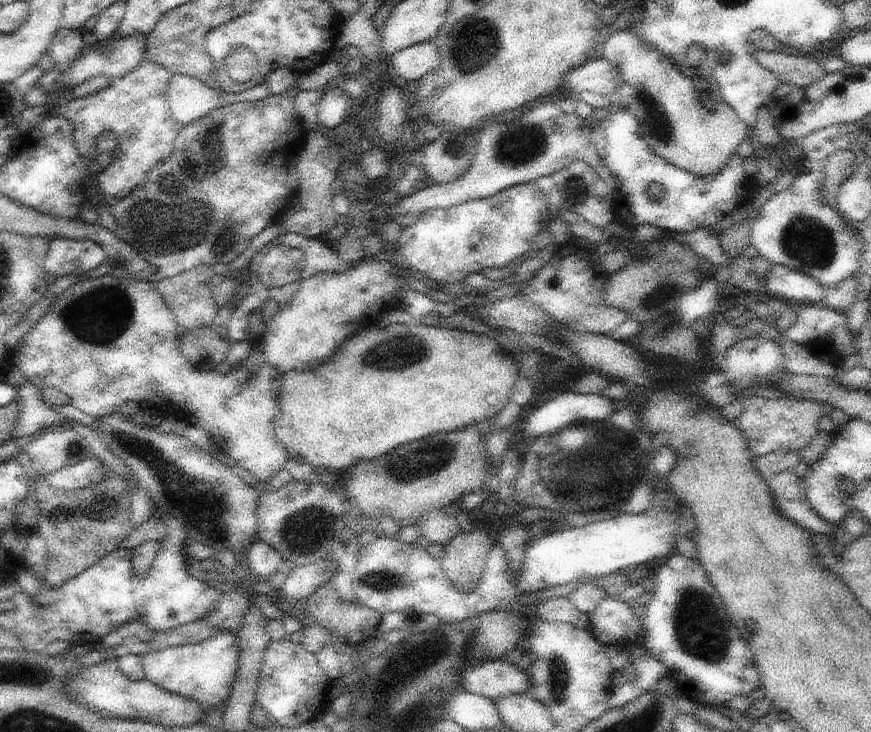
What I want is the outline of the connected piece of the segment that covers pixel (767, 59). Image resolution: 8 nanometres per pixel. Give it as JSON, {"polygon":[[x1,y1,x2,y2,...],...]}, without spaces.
{"polygon":[[779,50,774,52,760,51,752,55,763,68,772,72,781,83,808,87,813,81,818,82,827,73,818,57,804,57,802,54,792,55]]}

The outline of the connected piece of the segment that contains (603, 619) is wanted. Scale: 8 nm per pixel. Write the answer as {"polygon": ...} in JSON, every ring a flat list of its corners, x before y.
{"polygon":[[606,596,590,615,590,627,597,640,605,646,626,646,643,637,643,627,635,615,634,606]]}

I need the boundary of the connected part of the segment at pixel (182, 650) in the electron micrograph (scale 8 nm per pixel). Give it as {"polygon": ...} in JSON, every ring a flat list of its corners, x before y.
{"polygon":[[222,631,192,645,157,649,141,656,145,680,174,695,194,700,200,709,216,710,229,702,238,675,241,645,236,633]]}

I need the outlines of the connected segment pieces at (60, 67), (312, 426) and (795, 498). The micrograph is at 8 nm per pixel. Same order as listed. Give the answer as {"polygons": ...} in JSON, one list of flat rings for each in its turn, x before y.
{"polygons":[[[62,27,54,38,53,46,50,48,56,71,64,73,68,71,76,60,81,58,81,52,86,48,83,40,85,27,69,30]],[[375,323,361,329,354,337,346,340,346,343,334,354,334,357,328,360,328,363,322,364,315,370,291,371,283,376,279,393,281,414,273,420,273,430,284,444,290,458,296,458,300,462,308,462,316,470,324,469,342,474,359,461,376,460,376,458,384,456,386,452,392,452,394,448,408,444,412,440,426,438,426,436,440,434,440,432,448,433,469,425,477,426,487,418,496,418,511,400,518,378,516,360,503,349,500,343,486,334,474,334,474,332,466,332,465,330,458,330,458,328,452,330,452,328,442,328,442,326,434,328,434,326,426,326,426,324,420,323,410,325,395,323,386,327,380,327]],[[794,470,785,471,773,476,769,483,777,506,782,514,790,516,796,524,802,524,815,536,817,533,836,533,839,525,826,521,818,516,810,507,805,496,804,478,795,474]]]}

